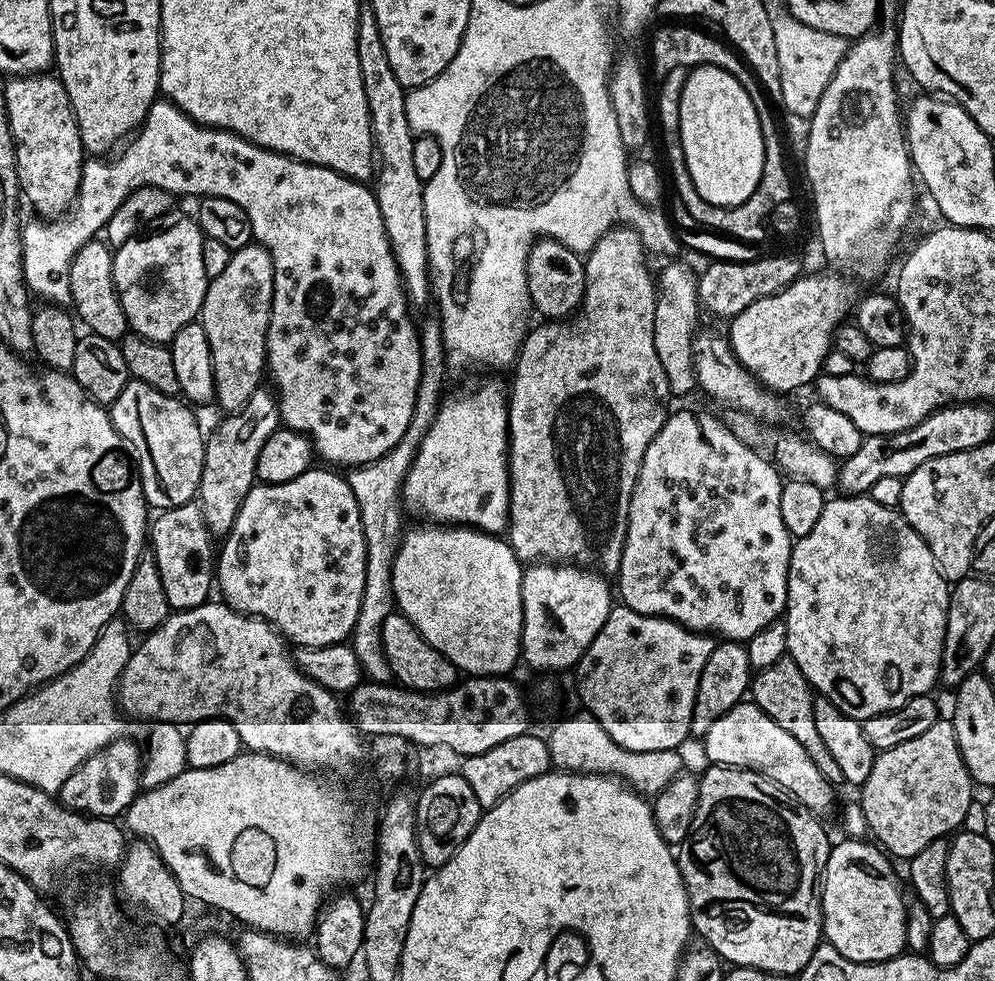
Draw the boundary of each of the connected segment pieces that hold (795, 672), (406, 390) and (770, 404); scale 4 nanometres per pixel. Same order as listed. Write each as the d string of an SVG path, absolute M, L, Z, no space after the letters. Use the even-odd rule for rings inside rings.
M786 654L778 662L774 662L774 666L759 669L752 677L750 700L770 719L778 722L778 726L782 726L786 734L791 734L793 738L798 738L798 742L802 742L802 750L806 750L806 754L810 754L810 762L814 762L814 766L822 770L822 778L826 778L833 786L844 784L841 768L837 766L830 750L826 750L821 736L818 735L814 723L814 689L802 674L798 662L794 662L791 656Z
M157 99L156 103L150 106L148 117L144 119L135 135L111 158L85 159L79 189L63 215L51 222L44 218L32 218L36 220L30 221L29 224L27 221L23 225L20 240L24 243L24 282L28 286L29 293L36 295L37 292L44 299L41 301L51 302L56 306L71 305L72 295L70 294L68 271L74 254L88 240L97 239L103 233L110 218L114 218L114 210L118 210L118 206L122 206L122 202L130 194L134 194L134 190L150 187L160 188L173 198L179 198L179 196L230 198L230 202L238 202L238 206L246 210L247 217L250 218L253 241L267 248L274 266L274 294L271 300L270 326L267 327L266 338L266 354L268 355L266 372L270 380L272 376L273 385L271 384L271 387L274 389L276 405L280 407L283 427L292 428L307 436L312 441L315 455L319 459L321 456L322 459L329 460L329 462L324 461L329 465L348 464L349 469L374 462L385 456L394 446L398 446L402 434L406 434L412 421L414 402L418 394L418 382L422 374L420 333L417 325L412 325L411 314L413 313L410 311L410 305L404 293L404 283L400 277L396 259L390 250L390 242L386 238L386 226L382 226L382 214L378 210L375 191L367 183L352 180L349 176L339 176L334 170L323 168L321 164L308 164L305 160L296 160L293 156L283 156L280 152L271 152L269 148L252 144L248 140L243 140L236 132L227 132L224 128L207 128L206 125L191 120L171 100Z
M697 331L692 343L692 357L694 358L694 372L699 391L713 396L720 404L728 404L729 409L738 412L749 412L755 420L773 426L781 423L780 419L787 414L788 408L783 404L781 397L775 392L768 391L756 377L750 374L738 362L738 358L728 345L728 337L723 331L704 332Z

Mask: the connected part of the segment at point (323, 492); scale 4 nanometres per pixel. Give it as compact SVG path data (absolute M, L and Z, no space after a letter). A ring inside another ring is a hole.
M313 466L307 472L298 474L298 478L290 482L253 484L250 494L246 494L238 510L238 518L234 518L234 526L228 535L223 537L224 549L221 552L219 549L218 552L218 592L224 595L221 596L223 603L236 612L243 612L246 616L268 621L284 637L285 641L301 648L321 648L331 644L345 643L351 637L356 625L358 610L362 606L362 590L366 586L366 538L362 530L362 518L358 514L358 502L354 498L354 490L350 490L347 479L343 475L335 476L334 473L327 472L327 470L332 470L324 468Z

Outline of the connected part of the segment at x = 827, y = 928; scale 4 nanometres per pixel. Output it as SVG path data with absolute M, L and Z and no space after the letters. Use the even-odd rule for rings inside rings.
M844 838L841 844L833 843L828 849L828 861L822 873L822 883L819 885L820 893L820 911L824 913L824 930L823 939L834 946L834 950L838 950L838 954L842 954L846 958L850 958L859 964L875 964L879 965L883 960L889 960L895 956L901 955L905 951L907 934L907 910L904 906L905 889L900 889L900 884L896 881L896 876L892 873L893 861L875 843L869 842L864 838Z

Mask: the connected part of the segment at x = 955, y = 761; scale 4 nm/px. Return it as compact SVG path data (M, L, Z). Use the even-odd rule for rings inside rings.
M941 718L934 726L930 726L930 730L926 730L926 734L910 738L910 742L902 742L902 746L894 746L877 755L874 766L870 769L870 778L859 785L858 803L865 815L868 832L872 836L876 835L875 843L889 857L901 856L901 861L907 862L914 854L918 854L918 850L930 846L930 842L945 839L963 825L960 823L967 818L968 811L972 808L972 791L974 785L966 770L966 762L962 762L952 721Z

